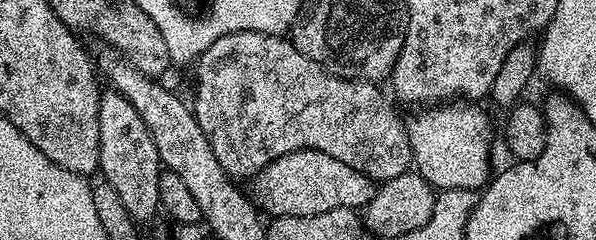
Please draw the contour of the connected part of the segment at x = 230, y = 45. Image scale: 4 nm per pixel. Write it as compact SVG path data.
M229 32L223 38L211 42L211 46L197 57L197 89L193 92L191 107L199 126L215 150L215 158L231 178L252 178L272 160L283 154L298 152L304 148L319 150L347 162L351 170L359 170L375 182L399 178L410 171L413 151L403 120L397 117L389 105L390 97L380 92L376 83L368 80L347 80L327 71L319 62L311 62L284 35L268 36L262 32Z

